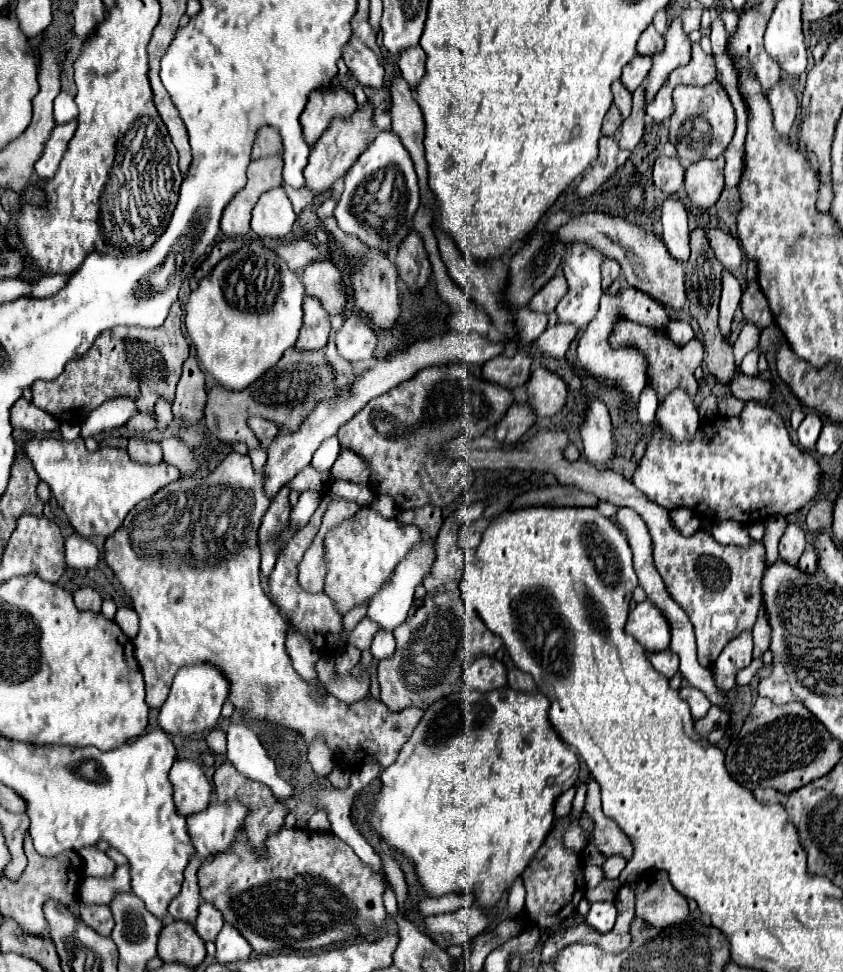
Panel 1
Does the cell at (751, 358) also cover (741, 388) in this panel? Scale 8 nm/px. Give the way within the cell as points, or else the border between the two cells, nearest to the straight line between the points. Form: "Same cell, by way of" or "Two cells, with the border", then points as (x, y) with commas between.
Two cells, with the border (741, 373), (745, 374), (745, 376), (758, 376)

